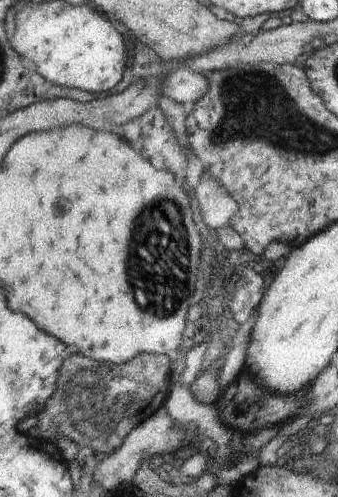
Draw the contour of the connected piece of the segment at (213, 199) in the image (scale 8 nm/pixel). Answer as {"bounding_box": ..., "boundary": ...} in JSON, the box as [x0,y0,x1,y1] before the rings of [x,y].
{"bounding_box":[194,173,237,229],"boundary":[[[207,173],[199,176],[194,196],[202,222],[211,229],[229,226],[229,219],[237,213],[235,201],[227,195],[227,191],[217,183],[217,180],[213,181]]]}

